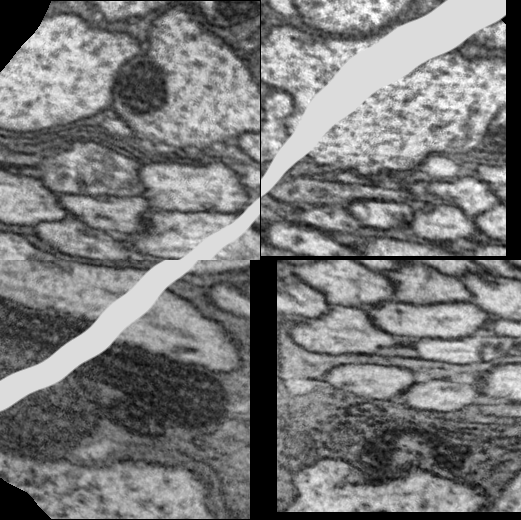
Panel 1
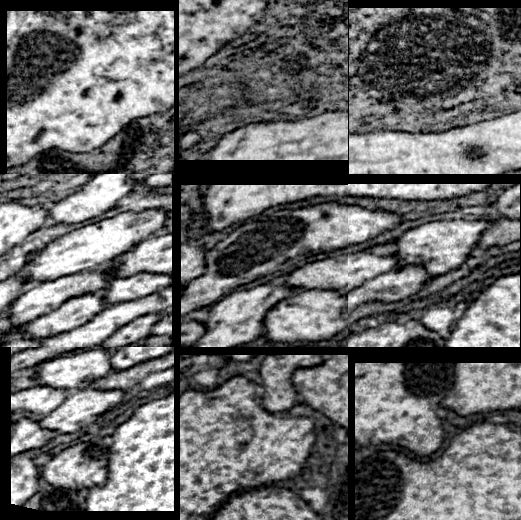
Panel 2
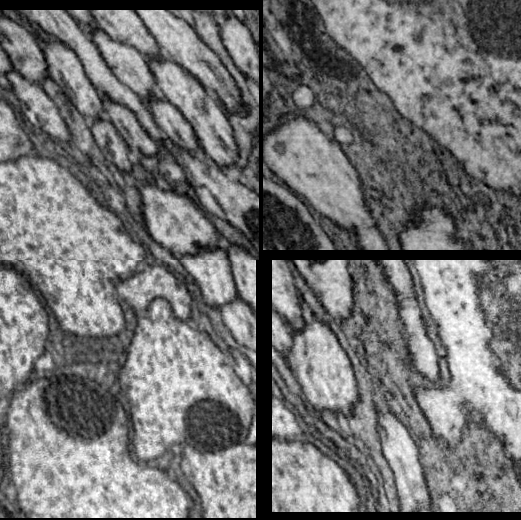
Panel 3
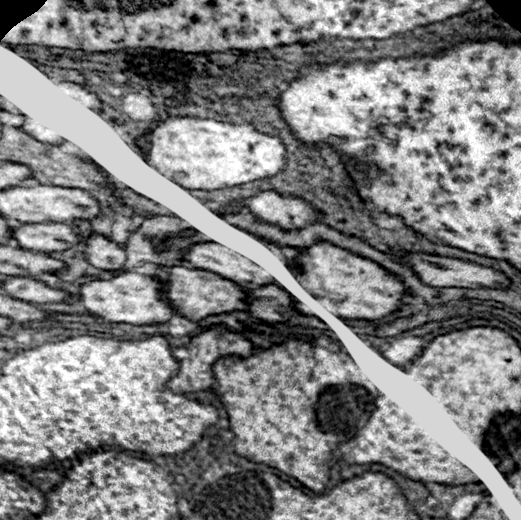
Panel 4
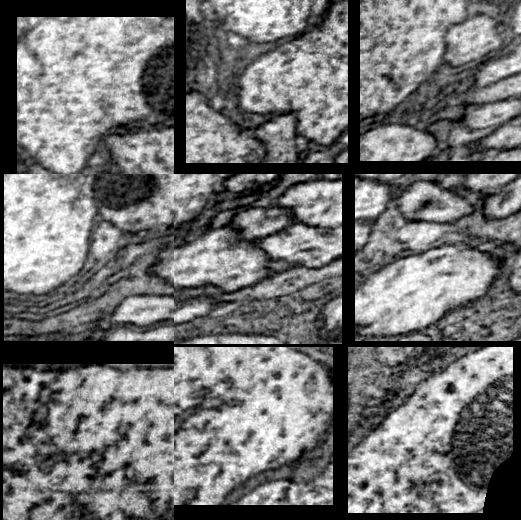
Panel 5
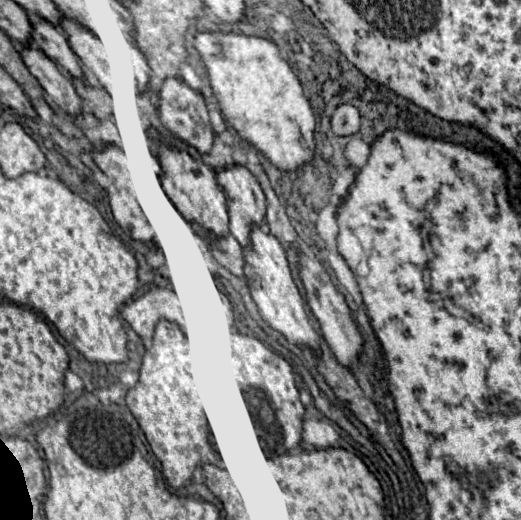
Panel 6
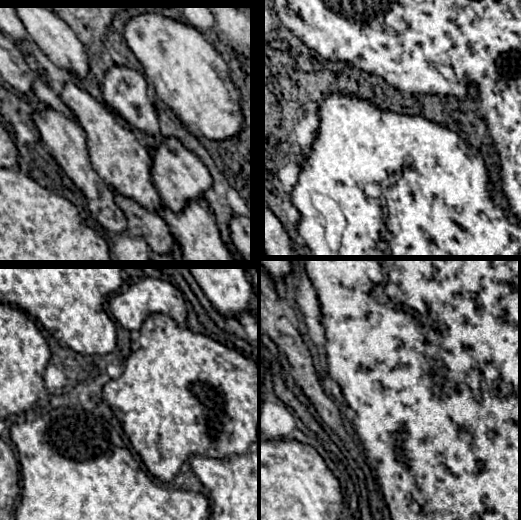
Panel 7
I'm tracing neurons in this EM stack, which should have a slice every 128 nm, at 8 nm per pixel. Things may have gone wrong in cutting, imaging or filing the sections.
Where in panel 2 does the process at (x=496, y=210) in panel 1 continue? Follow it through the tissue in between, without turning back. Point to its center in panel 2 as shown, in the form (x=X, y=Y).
(x=40, y=399)

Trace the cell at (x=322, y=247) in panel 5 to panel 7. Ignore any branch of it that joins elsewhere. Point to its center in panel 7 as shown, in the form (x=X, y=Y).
(x=180, y=175)

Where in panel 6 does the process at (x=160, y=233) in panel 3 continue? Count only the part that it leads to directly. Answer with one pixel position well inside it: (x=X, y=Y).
(x=126, y=201)

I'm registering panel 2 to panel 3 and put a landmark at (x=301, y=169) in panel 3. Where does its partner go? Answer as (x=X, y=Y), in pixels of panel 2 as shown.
(x=211, y=211)

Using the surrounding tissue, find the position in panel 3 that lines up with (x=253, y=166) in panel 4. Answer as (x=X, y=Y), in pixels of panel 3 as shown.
(x=312, y=180)

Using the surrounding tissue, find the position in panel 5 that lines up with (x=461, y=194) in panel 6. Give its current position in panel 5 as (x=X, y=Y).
(x=285, y=440)

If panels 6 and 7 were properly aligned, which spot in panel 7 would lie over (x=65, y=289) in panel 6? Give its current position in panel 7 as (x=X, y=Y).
(x=45, y=286)

